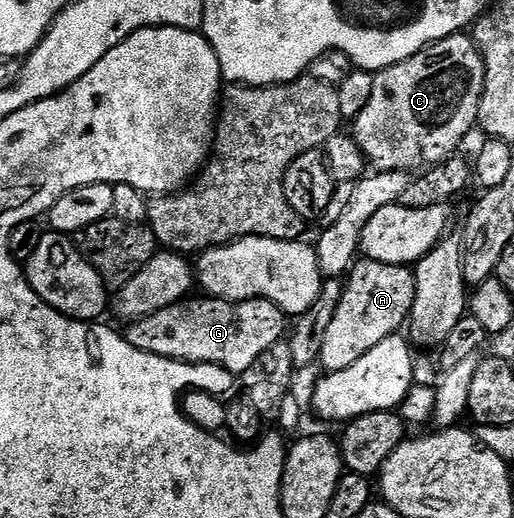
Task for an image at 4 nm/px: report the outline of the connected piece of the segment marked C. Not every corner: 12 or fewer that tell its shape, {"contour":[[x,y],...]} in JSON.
{"contour":[[464,32],[379,71],[350,133],[377,171],[420,172],[477,125]]}

